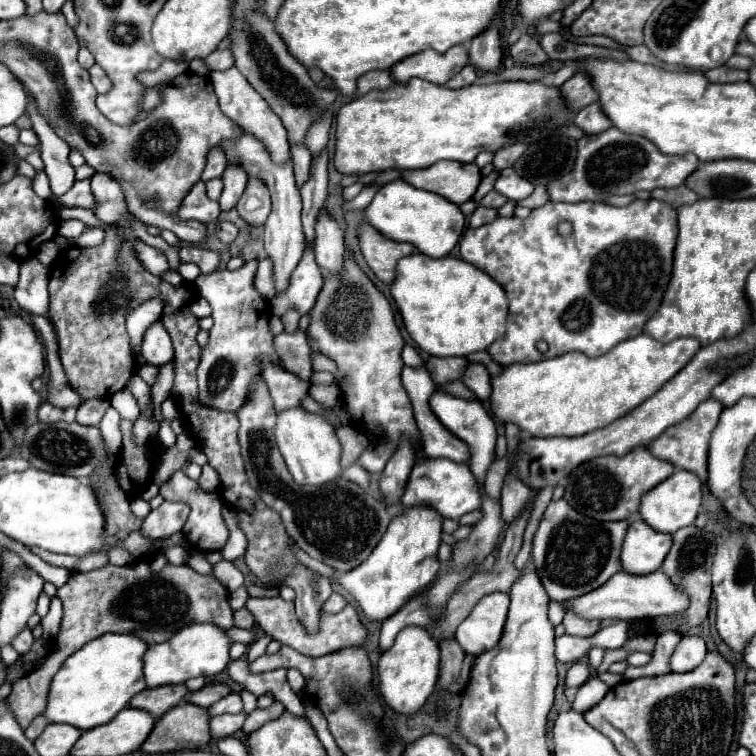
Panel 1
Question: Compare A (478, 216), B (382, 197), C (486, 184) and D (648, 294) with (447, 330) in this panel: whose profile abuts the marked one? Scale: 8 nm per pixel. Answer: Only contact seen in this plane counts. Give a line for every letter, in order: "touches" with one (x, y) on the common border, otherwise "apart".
A: apart
B: touches (431, 256)
C: apart
D: touches (502, 289)

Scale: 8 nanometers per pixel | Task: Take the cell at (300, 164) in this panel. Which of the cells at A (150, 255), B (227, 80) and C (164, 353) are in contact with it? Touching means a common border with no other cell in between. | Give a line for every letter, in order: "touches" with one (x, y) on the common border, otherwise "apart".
A: apart
B: touches (289, 152)
C: apart

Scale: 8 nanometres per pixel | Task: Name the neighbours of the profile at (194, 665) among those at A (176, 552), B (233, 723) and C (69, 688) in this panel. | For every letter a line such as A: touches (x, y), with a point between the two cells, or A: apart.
A: apart
B: apart
C: touches (142, 667)

